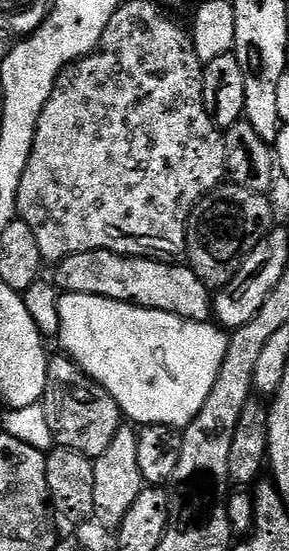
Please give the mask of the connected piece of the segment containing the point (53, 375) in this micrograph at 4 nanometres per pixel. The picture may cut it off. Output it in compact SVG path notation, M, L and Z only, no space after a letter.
M66 353L58 354L52 354L47 361L47 380L41 400L45 421L49 421L49 429L58 446L73 449L94 461L105 453L105 449L109 449L113 437L119 432L119 406L114 397L101 384L89 378Z

